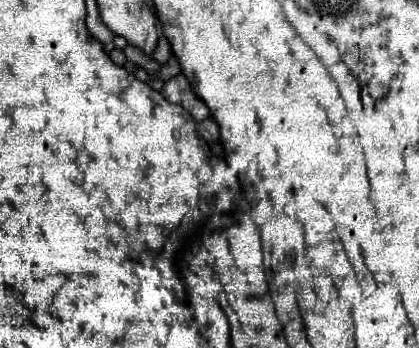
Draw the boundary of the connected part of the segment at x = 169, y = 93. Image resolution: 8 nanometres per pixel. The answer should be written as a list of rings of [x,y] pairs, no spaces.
[[[182,74],[166,80],[166,82],[164,82],[164,88],[162,88],[162,94],[164,94],[164,98],[166,98],[168,102],[180,104],[196,122],[200,122],[200,120],[204,120],[204,118],[210,116],[208,108],[206,108],[206,106],[202,104],[202,100],[194,94],[190,82],[188,82]]]

